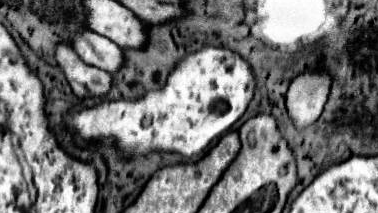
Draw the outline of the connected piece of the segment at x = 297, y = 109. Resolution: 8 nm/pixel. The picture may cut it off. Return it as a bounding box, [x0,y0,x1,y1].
[285,70,331,130]

